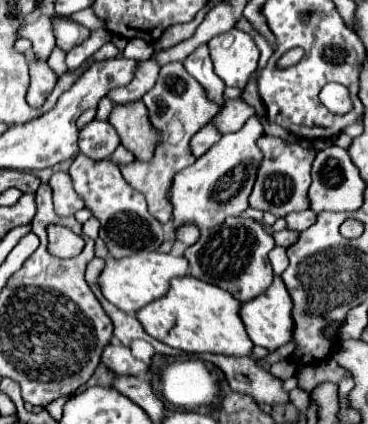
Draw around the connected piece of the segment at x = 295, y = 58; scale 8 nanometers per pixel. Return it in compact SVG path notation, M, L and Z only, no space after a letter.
M290 49L290 51L278 61L278 67L280 67L280 69L288 69L288 67L296 65L302 57L304 57L304 51L302 51L302 49Z

